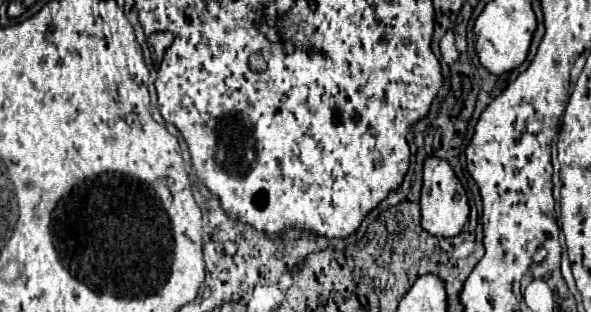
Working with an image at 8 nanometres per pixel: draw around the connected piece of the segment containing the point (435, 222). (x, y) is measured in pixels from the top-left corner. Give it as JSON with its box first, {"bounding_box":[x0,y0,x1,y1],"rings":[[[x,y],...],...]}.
{"bounding_box":[421,156,469,238],"rings":[[[429,156],[423,164],[423,188],[421,188],[421,226],[423,230],[439,238],[457,236],[467,224],[467,218],[469,218],[469,200],[453,168],[445,160],[437,156]]]}

